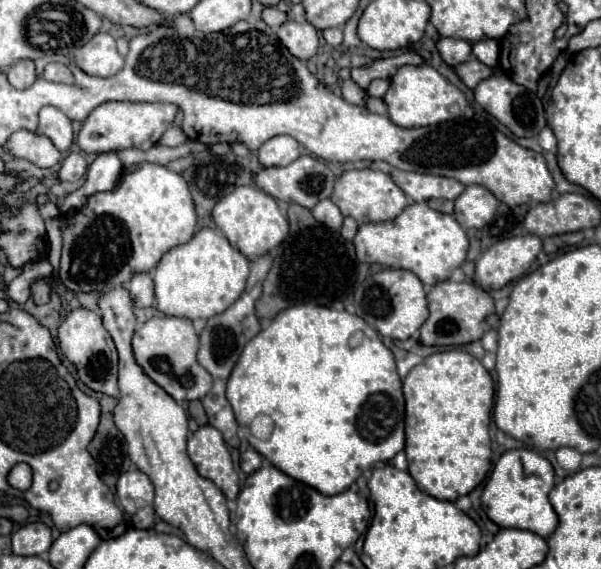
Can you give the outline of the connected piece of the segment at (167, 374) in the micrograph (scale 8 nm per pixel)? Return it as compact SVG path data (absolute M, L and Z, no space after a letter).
M152 317L144 325L136 327L132 337L136 363L156 385L160 385L178 403L202 399L212 387L212 377L196 361L196 349L198 335L192 327L192 321L182 317Z

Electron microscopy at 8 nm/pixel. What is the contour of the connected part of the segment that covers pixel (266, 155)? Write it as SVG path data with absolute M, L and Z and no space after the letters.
M276 135L258 149L258 159L264 167L290 165L296 157L300 157L300 143L288 135Z

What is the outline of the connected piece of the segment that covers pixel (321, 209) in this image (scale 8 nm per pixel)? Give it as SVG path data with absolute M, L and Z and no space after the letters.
M330 199L320 201L320 203L312 209L312 215L314 215L316 221L320 221L320 223L328 225L330 229L336 229L336 231L340 229L342 219L344 219L344 215L340 213L340 209L338 209Z

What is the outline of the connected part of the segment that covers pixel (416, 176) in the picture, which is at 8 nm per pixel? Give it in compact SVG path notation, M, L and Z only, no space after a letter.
M374 161L372 169L378 169L390 175L392 181L416 203L428 201L428 199L456 199L464 191L464 185L456 179L426 175L426 173L410 173L410 171L396 169L384 161Z

